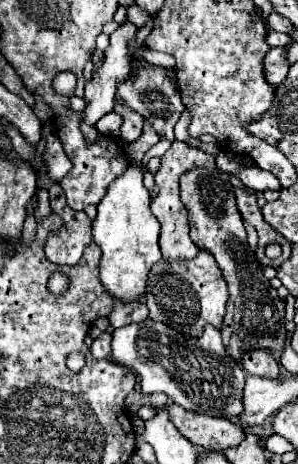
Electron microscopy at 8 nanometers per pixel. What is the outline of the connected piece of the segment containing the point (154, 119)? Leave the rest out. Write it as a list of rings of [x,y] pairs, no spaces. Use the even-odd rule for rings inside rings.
[[[147,63],[139,65],[137,75],[139,77],[135,81],[127,79],[125,83],[119,85],[115,101],[123,101],[131,109],[135,109],[145,121],[149,121],[153,125],[153,129],[157,131],[159,137],[163,137],[167,141],[175,141],[173,127],[179,121],[181,113],[185,111],[185,105],[183,105],[183,101],[179,97],[179,91],[177,91],[175,83],[167,77],[167,71],[163,67],[153,67],[153,65],[147,65]]]

